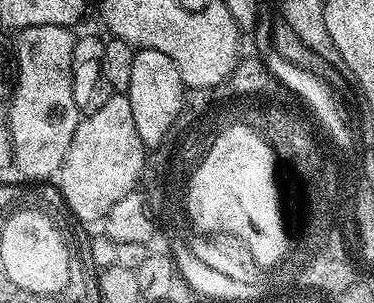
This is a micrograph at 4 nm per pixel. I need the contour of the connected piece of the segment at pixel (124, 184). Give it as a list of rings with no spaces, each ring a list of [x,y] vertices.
[[[111,93],[79,121],[60,171],[60,189],[68,208],[83,224],[101,223],[108,208],[133,194],[143,181],[146,150],[136,132],[132,104],[126,94]]]

